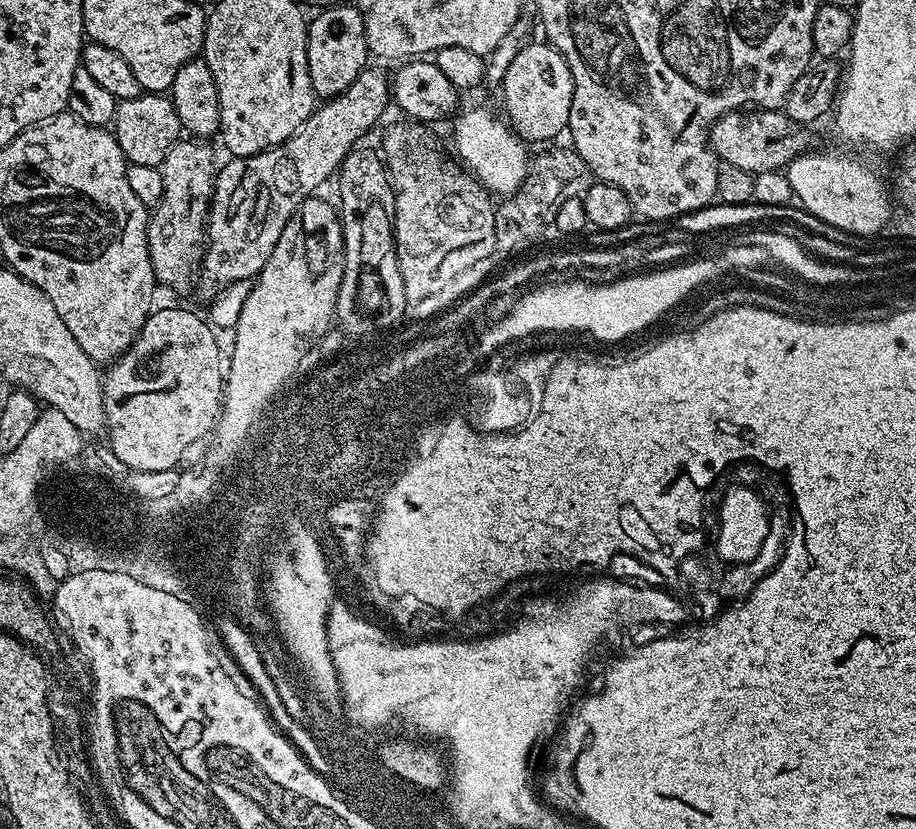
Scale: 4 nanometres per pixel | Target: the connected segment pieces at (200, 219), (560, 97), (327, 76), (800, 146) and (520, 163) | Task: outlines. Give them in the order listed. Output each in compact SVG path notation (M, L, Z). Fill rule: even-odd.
M181 138L160 165L162 198L149 215L147 240L157 283L182 292L195 283L203 263L208 208L216 184L218 164L212 161L207 143Z
M547 42L525 43L518 58L514 58L514 62L510 62L510 66L503 69L502 76L504 100L508 103L507 115L515 131L525 141L552 140L560 131L563 133L567 129L574 82L570 66L566 66L559 50Z
M338 2L332 8L326 8L315 13L308 24L308 69L312 91L321 101L333 100L342 90L358 78L361 70L369 67L370 53L366 34L364 33L365 13L344 2Z
M741 110L716 121L710 139L725 165L755 174L787 169L797 156L809 151L808 132L805 125L795 124L782 110Z
M468 108L462 112L455 117L457 120L452 132L456 135L455 155L462 161L463 167L473 173L489 193L501 192L504 198L518 193L530 167L530 155L524 149L525 141L513 131L507 119L499 120L488 108Z

